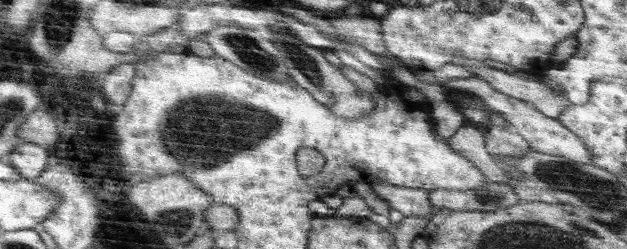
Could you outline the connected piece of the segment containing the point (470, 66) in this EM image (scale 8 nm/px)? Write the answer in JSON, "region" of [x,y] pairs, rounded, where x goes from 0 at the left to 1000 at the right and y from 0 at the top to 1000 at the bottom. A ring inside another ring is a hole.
{"region":[[[738,213],[722,217],[718,257],[738,269],[738,281],[751,293],[758,313],[783,333],[786,357],[837,406],[882,478],[888,478],[895,446],[901,442],[901,426],[911,418],[903,398],[903,382],[882,365],[866,333],[834,317],[828,301],[817,297],[815,285],[797,281],[796,269],[748,233]]]}

